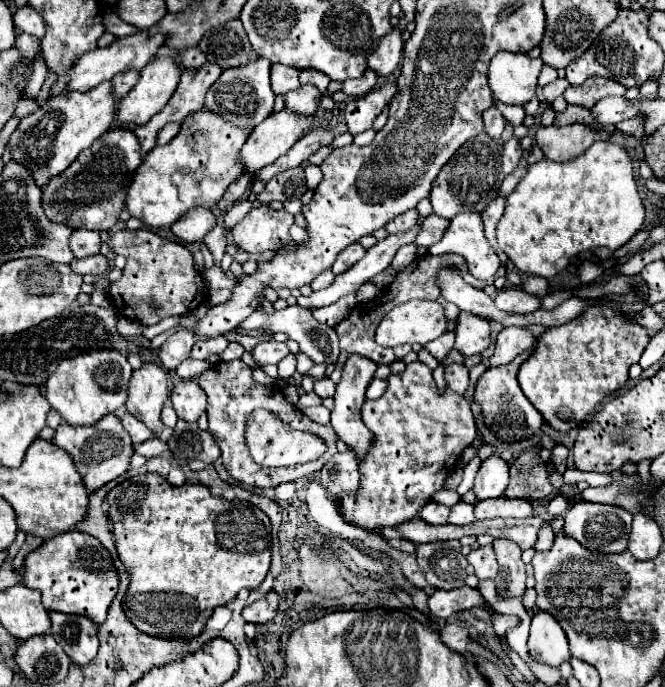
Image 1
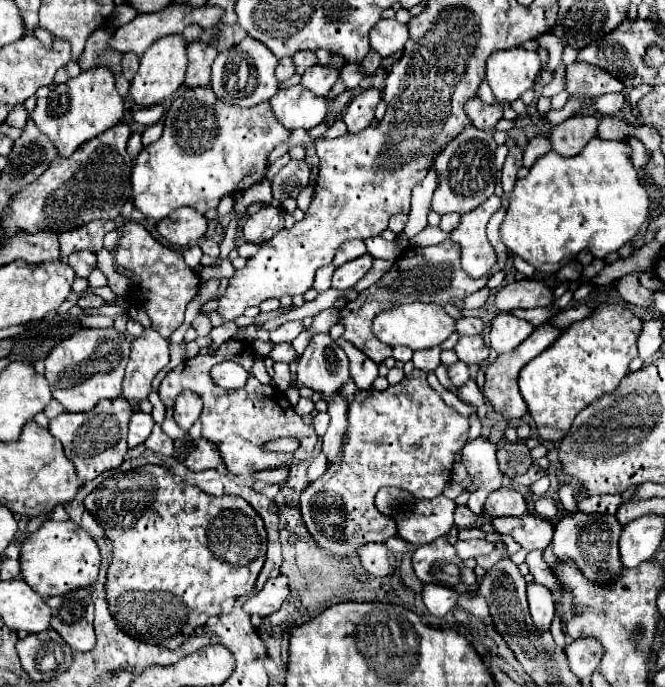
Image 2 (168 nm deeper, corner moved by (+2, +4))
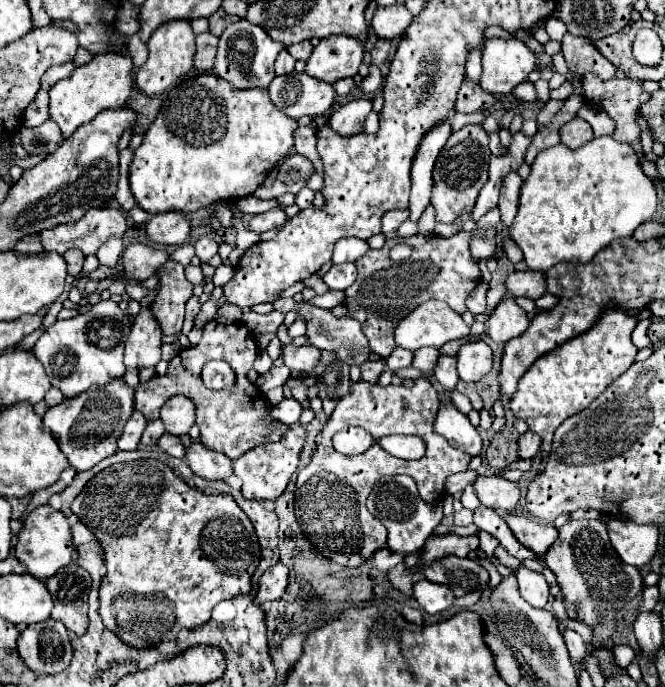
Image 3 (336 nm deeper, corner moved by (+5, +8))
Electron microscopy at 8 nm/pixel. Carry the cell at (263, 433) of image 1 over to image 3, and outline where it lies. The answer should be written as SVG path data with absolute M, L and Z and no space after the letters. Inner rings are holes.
M293 427L291 431L287 431L287 435L283 435L281 441L267 443L263 447L255 447L255 449L247 451L247 455L239 457L233 463L233 473L243 481L243 487L241 487L243 497L257 499L257 501L277 499L285 491L291 475L297 469L299 451L301 451L303 443L305 443L305 429L303 427Z

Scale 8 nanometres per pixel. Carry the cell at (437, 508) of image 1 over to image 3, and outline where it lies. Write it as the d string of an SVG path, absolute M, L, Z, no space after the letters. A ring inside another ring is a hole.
M409 475L381 477L373 485L373 491L367 497L367 509L371 511L373 517L377 517L387 527L387 531L389 531L387 547L391 551L403 553L403 555L419 551L443 519L443 505L441 503L425 503L421 499L421 495L417 493L415 481Z

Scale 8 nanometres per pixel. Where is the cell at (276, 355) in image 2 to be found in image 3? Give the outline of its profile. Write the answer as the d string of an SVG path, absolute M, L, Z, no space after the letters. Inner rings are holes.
M285 345L281 359L291 371L307 371L307 373L311 373L315 363L319 361L319 355L321 355L321 351L317 347L313 347L313 345L303 345L303 347Z

